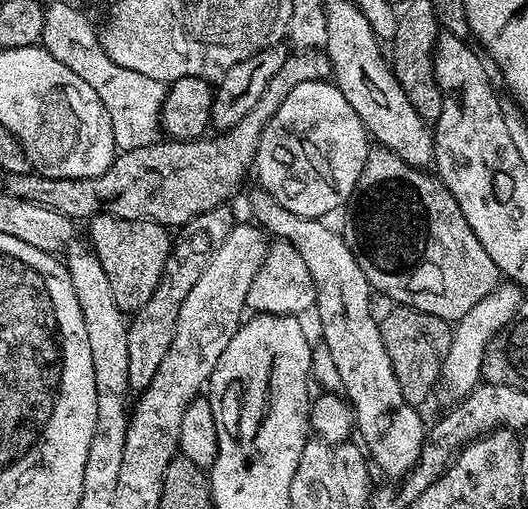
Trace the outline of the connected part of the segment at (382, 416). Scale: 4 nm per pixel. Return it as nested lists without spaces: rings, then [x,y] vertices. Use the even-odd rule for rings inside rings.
[[[261,189],[251,193],[250,211],[257,226],[271,236],[278,235],[274,237],[291,243],[300,257],[304,257],[315,287],[316,312],[318,323],[322,326],[320,339],[328,347],[332,362],[340,373],[341,390],[353,410],[357,434],[362,434],[361,446],[368,452],[377,470],[379,467],[391,480],[401,480],[420,457],[428,427],[418,416],[419,408],[407,401],[400,381],[396,381],[390,354],[388,349],[384,349],[382,328],[370,308],[371,285],[360,269],[350,244],[339,232],[337,235],[326,221],[300,217],[284,209],[276,197]]]

